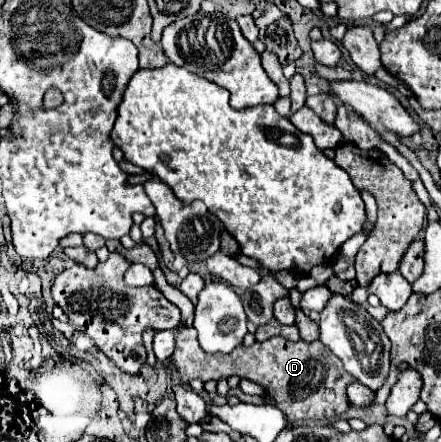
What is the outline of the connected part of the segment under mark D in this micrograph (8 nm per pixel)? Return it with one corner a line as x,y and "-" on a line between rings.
181,328
177,334
177,346
171,358
163,362
165,372
177,372
181,384
189,384
199,378
221,380
229,376
247,378
265,388
265,400
273,402
287,418
289,426
297,426
303,420
333,420
343,416
349,410
345,388
355,382
355,378
343,368
341,360
319,340
315,342
291,342
283,340
283,336
271,336
265,342
255,342
253,346
239,346
235,352
223,354
207,354
199,348
195,328

